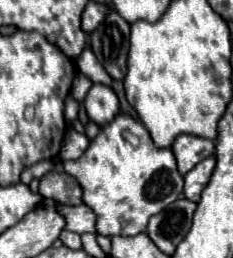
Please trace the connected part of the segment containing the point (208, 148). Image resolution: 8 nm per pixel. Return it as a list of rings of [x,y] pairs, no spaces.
[[[179,135],[175,143],[171,145],[171,151],[175,153],[179,173],[185,175],[191,171],[197,163],[211,157],[215,151],[215,143],[211,139],[203,139],[197,135]]]

